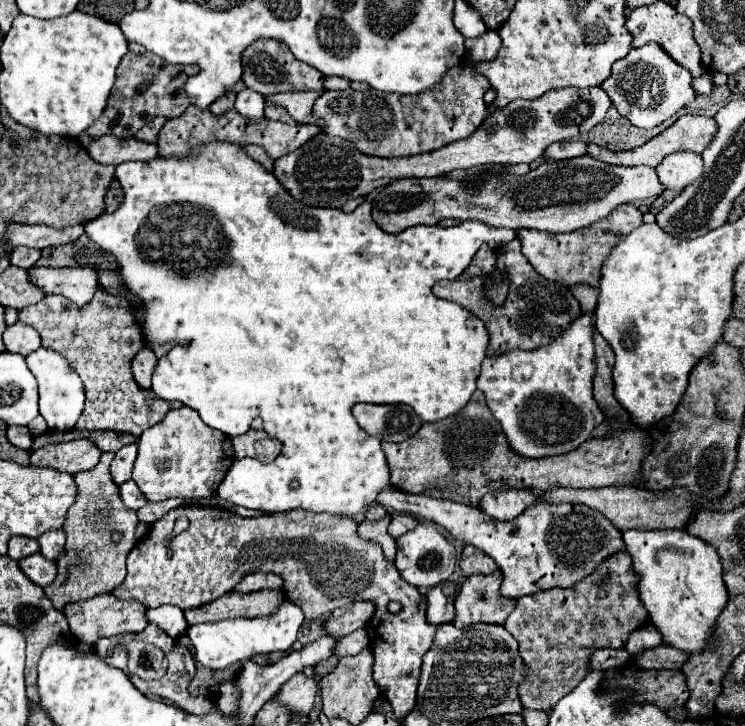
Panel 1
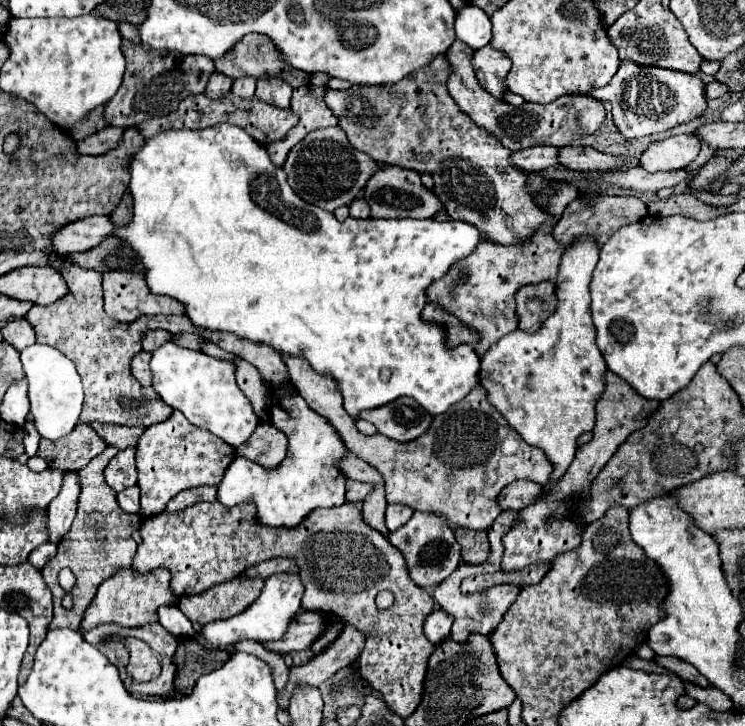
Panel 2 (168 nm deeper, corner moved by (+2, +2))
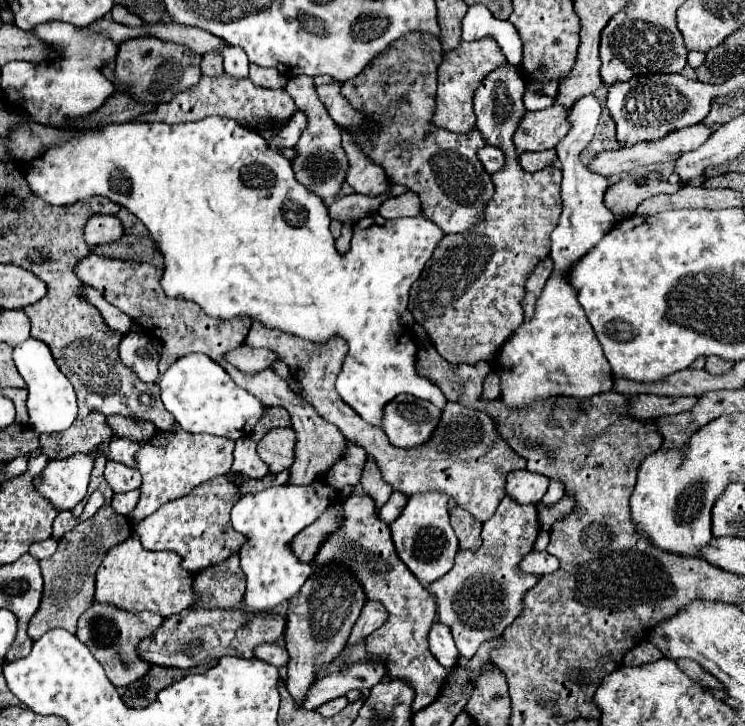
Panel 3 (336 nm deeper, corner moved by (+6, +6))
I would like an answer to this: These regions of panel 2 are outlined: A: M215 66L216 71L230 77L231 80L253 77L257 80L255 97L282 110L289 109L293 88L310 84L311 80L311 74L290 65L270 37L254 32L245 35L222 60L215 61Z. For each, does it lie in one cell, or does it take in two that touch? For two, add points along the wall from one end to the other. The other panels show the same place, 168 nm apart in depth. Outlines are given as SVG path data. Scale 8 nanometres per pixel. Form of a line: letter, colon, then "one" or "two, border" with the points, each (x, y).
A: two, border (257, 80), (261, 77), (278, 78), (293, 87)

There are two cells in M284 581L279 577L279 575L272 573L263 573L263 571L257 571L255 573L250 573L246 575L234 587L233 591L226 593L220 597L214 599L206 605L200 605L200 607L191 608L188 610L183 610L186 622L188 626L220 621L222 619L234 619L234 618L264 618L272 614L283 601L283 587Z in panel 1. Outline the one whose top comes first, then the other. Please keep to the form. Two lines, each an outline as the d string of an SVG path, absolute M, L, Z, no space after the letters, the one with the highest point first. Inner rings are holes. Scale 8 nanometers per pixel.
M257 571L246 575L246 577L244 577L233 590L238 591L240 594L249 594L254 593L254 591L271 589L281 590L283 584L284 581L279 575Z
M278 589L240 594L230 591L206 605L183 610L188 626L234 618L264 618L272 614L283 601L283 591Z

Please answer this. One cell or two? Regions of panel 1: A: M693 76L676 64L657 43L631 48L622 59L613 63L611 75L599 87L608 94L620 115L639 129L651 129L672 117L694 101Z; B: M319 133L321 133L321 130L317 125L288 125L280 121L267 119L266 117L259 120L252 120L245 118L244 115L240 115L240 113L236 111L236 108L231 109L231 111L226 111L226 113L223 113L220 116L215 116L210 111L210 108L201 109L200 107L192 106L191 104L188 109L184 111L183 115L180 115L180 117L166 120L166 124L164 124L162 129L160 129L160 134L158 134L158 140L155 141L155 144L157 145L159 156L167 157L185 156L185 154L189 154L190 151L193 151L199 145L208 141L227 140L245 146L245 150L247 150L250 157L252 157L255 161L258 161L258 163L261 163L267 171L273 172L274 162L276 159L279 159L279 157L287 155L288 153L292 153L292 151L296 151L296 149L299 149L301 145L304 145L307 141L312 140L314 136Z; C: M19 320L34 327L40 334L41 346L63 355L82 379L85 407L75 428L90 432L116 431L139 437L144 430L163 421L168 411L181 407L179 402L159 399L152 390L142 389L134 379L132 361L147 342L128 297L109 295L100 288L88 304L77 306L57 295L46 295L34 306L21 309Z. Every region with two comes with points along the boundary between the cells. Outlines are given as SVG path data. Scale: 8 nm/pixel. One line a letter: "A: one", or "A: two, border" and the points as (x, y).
A: one
B: two, border (245, 146), (253, 143), (259, 145), (274, 160)
C: one

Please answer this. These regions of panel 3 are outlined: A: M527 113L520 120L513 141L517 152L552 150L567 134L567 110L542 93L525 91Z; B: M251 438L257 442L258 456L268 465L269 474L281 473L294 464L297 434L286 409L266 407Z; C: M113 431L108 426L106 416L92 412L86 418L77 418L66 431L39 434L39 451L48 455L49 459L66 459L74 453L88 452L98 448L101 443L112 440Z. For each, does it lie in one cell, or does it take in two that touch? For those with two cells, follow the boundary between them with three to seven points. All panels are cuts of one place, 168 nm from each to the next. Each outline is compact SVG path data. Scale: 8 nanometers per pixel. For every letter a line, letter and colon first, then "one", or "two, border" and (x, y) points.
A: two, border (554, 104), (546, 108), (527, 111)
B: two, border (290, 426), (272, 428), (257, 442)
C: one

